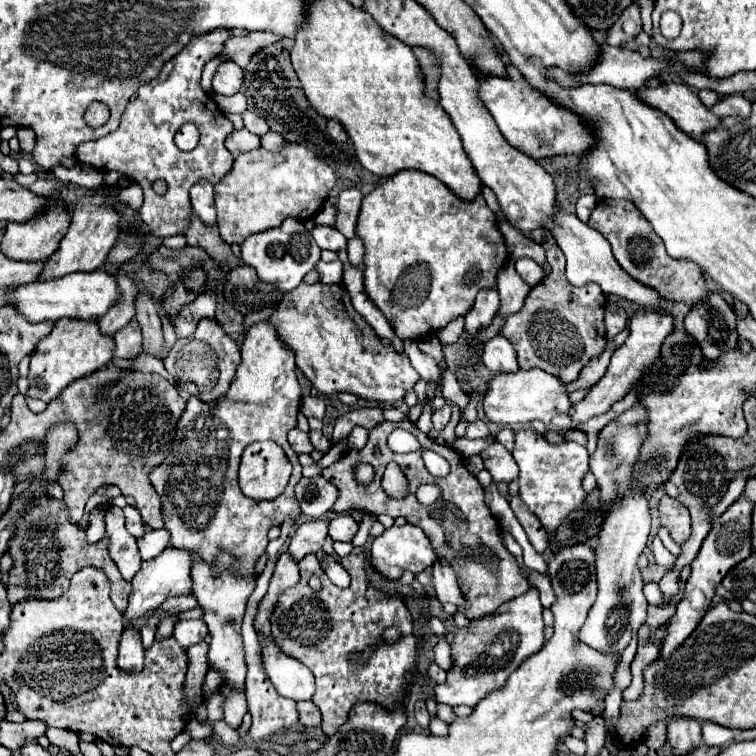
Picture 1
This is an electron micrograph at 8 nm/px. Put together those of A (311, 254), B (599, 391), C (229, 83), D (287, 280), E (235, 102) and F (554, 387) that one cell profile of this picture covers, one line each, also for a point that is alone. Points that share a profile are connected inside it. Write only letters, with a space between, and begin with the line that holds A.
A D
B
C
E
F

